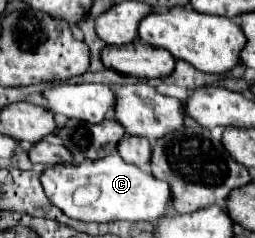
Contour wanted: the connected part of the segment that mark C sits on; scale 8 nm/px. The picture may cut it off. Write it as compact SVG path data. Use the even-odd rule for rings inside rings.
M109 154L101 160L83 160L79 164L55 164L41 172L41 184L49 200L69 218L81 222L113 222L113 220L145 220L157 222L169 210L169 188L153 178L151 172L125 164L121 156Z

